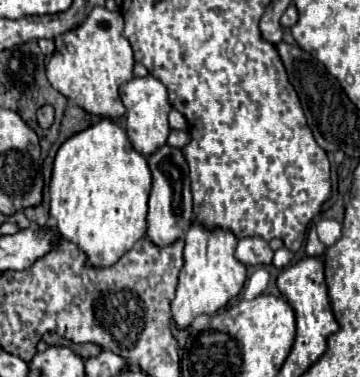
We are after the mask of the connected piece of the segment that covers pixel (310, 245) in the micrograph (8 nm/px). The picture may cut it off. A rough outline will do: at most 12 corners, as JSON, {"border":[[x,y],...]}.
{"border":[[310,228],[306,254],[320,256],[326,246],[318,240],[316,230]]}

